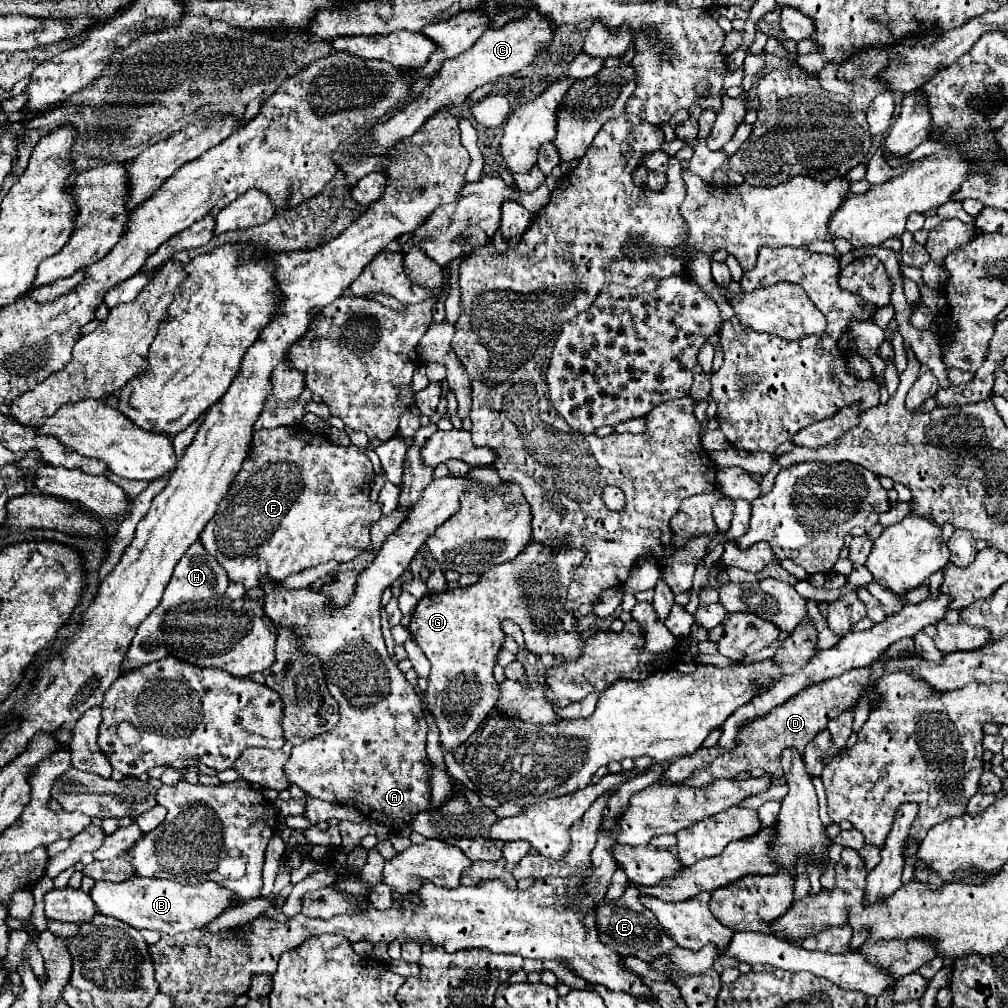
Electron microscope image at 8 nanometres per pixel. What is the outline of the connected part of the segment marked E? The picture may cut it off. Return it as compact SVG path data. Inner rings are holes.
M628 883L624 889L624 895L616 901L604 897L604 901L594 911L596 911L596 929L600 935L600 941L606 947L614 949L624 959L638 957L642 961L654 961L656 957L676 947L676 943L664 933L656 915L638 903L638 887L634 883Z

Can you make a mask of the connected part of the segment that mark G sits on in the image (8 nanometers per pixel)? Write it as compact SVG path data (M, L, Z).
M530 541L514 561L506 561L492 567L480 577L478 583L468 587L456 587L454 591L428 593L418 601L408 631L432 665L428 677L428 689L424 691L424 695L430 713L436 717L440 729L440 743L446 751L454 751L460 743L464 743L478 729L478 725L490 715L490 711L498 701L500 685L496 683L492 669L496 665L496 655L502 649L506 637L506 633L502 631L502 621L510 619L520 625L520 629L524 631L526 645L530 651L534 649L534 655L552 653L554 657L562 657L564 661L576 661L582 655L586 637L576 631L578 617L572 611L564 609L570 581L582 557L584 551L566 547L564 543L558 543L558 547L556 545L550 547L544 543Z

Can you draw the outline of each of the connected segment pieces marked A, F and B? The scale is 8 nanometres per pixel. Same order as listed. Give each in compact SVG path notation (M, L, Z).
M442 477L432 481L424 491L424 501L416 505L416 513L384 541L374 563L358 575L356 595L344 611L330 609L328 599L316 591L284 591L276 589L276 585L264 589L264 613L284 627L294 627L302 635L302 649L320 657L328 691L340 703L340 721L330 733L292 749L284 765L288 781L314 799L356 807L366 819L386 825L392 833L400 833L412 823L416 813L428 809L432 801L432 765L426 755L428 725L422 701L386 653L380 631L380 599L384 589L408 569L412 557L436 527L458 513L458 497L470 487L476 487L478 495L488 489L508 493L512 483L500 481L492 485L470 477Z
M286 425L286 427L276 427L276 429L254 431L252 445L254 445L252 457L244 463L244 469L236 475L236 481L232 481L232 489L228 489L226 497L220 501L216 517L208 523L208 527L204 527L204 533L200 533L200 541L202 541L204 549L216 557L216 561L228 573L230 581L242 583L244 589L250 591L254 587L262 587L262 579L268 579L272 583L274 581L284 581L288 575L300 573L308 567L316 567L316 565L326 563L330 559L336 559L340 563L342 561L352 561L356 555L366 551L366 547L370 545L370 527L382 517L382 511L380 511L378 503L370 501L370 485L374 481L374 471L372 471L370 459L358 447L354 447L354 445L348 445L348 447L334 445L324 435L314 435L314 433L306 431L302 425Z
M130 877L120 883L96 881L90 895L96 903L98 913L120 919L136 929L152 929L164 935L178 935L204 927L206 923L216 919L232 899L232 893L228 893L228 889L220 889L220 885L210 881L200 885L180 885L168 879L142 877Z

